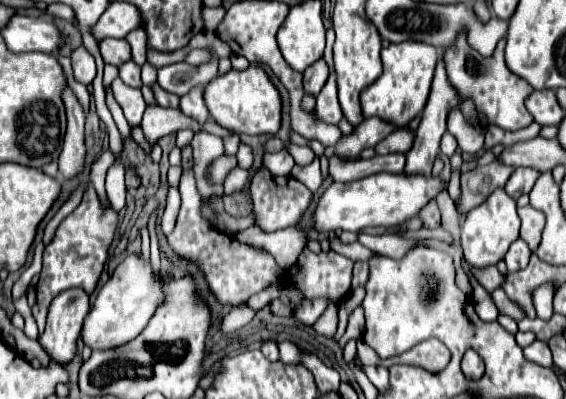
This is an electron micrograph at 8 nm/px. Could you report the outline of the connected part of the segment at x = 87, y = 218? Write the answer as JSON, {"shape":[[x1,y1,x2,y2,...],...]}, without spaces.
{"shape":[[92,187,84,191,82,203,58,225,54,239,44,247,44,263,42,263,42,271,38,275,34,301,30,305,40,333,44,331,46,315,48,315,54,295,58,295,66,289,72,289,72,287,80,287,88,295,96,289,104,263,108,259,108,245,112,243,116,225,118,225,118,213,112,209,104,211,100,207,100,199]]}

